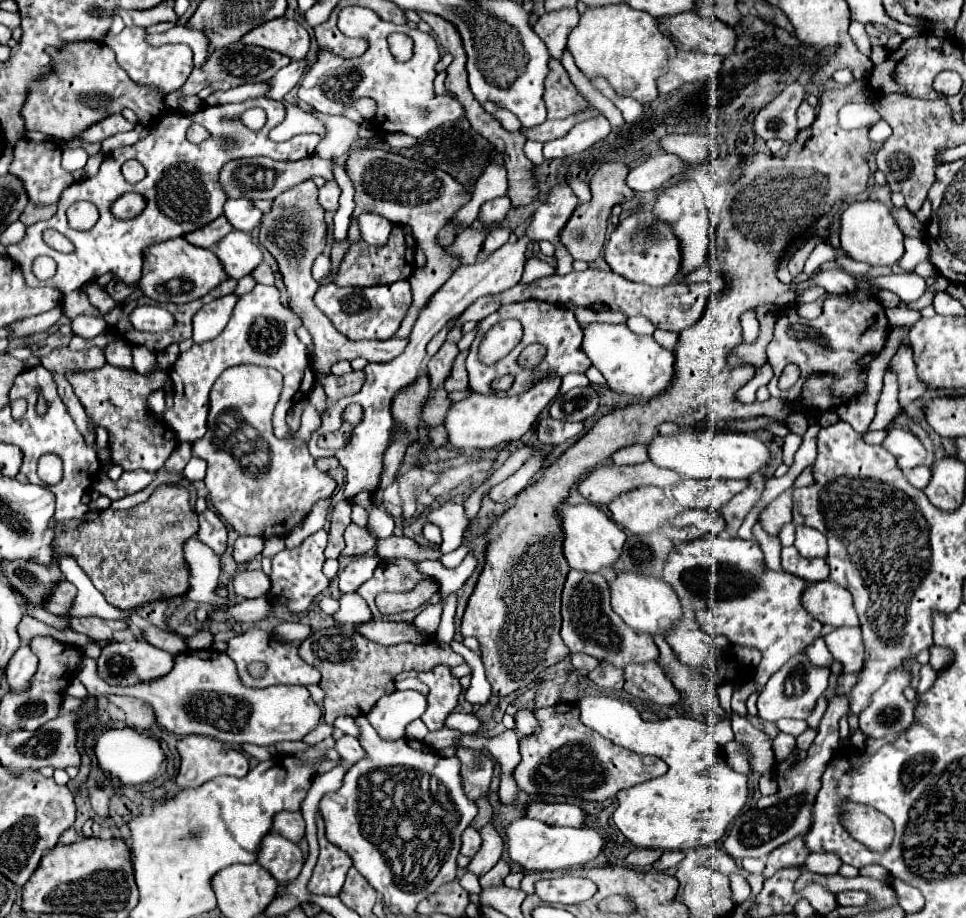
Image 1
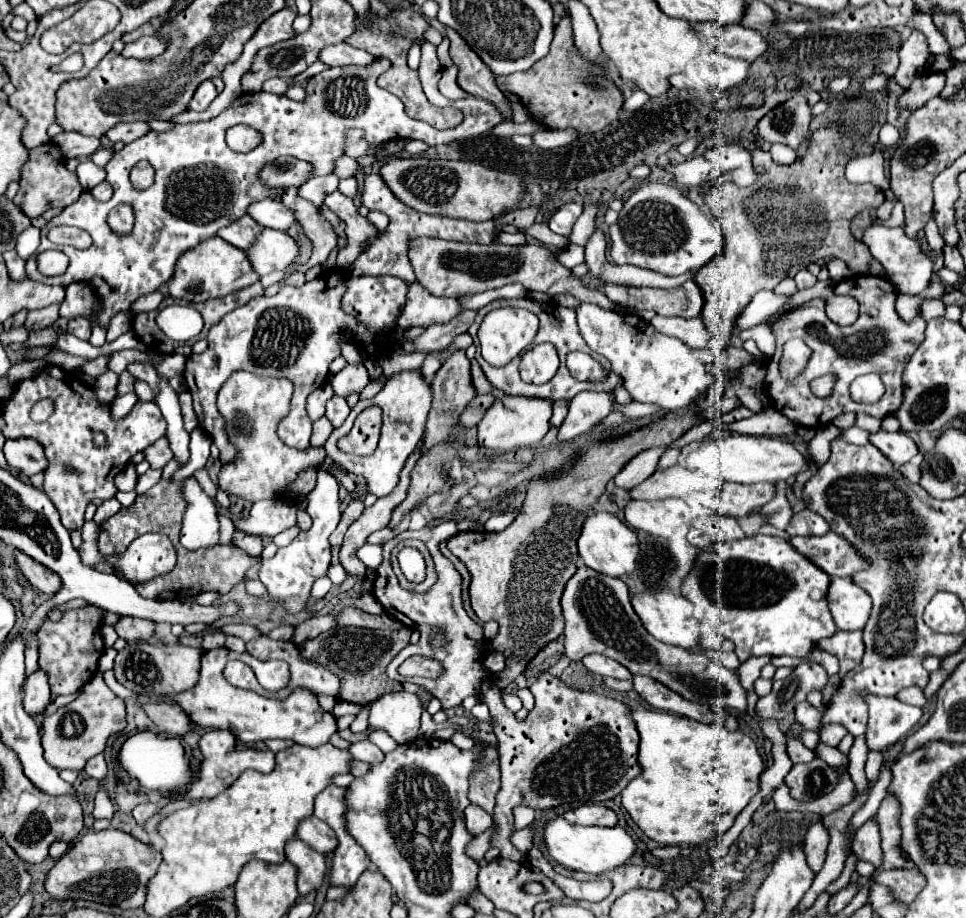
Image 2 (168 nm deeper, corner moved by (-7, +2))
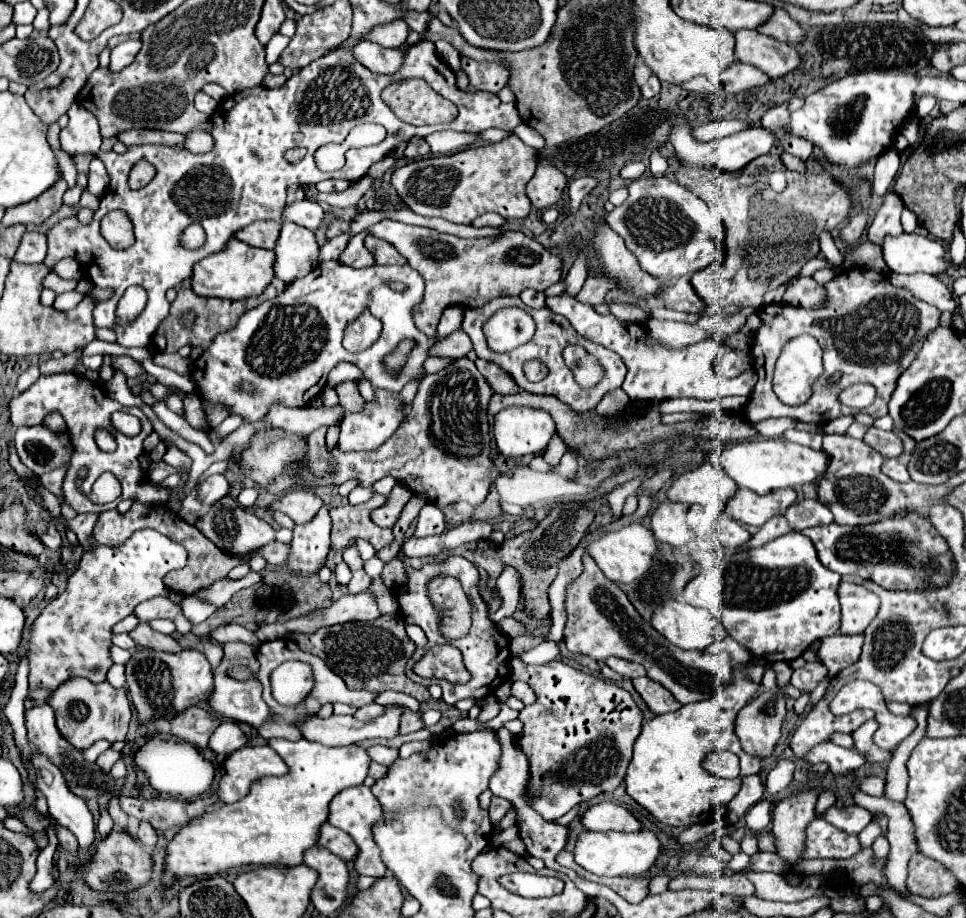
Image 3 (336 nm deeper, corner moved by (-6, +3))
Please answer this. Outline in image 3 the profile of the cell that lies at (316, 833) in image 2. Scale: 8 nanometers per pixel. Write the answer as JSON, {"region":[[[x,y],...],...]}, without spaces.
{"region":[[[329,822],[321,826],[319,846],[327,848],[329,852],[341,856],[341,858],[347,860],[347,862],[353,862],[353,860],[357,858],[357,854],[359,854],[359,848],[357,848],[357,844],[353,842],[353,838],[351,838],[347,832],[343,832],[343,830],[333,828]]]}

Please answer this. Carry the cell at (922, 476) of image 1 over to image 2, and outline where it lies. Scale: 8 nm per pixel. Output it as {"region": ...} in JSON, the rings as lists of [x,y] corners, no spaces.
{"region":[[[906,463],[906,465],[898,467],[898,469],[900,469],[900,473],[902,473],[908,481],[912,481],[912,483],[918,483],[918,481],[920,481],[920,477],[922,477],[920,467],[918,467],[918,465],[914,465],[914,463]]]}

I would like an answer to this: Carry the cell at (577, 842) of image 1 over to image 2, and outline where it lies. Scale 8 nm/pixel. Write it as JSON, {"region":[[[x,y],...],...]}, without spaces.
{"region":[[[556,817],[544,825],[542,841],[548,849],[550,859],[554,859],[566,869],[584,873],[602,873],[624,865],[636,849],[632,837],[622,827],[580,827],[566,823],[562,817]]]}

